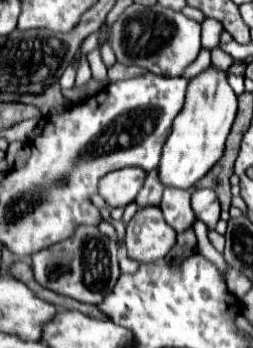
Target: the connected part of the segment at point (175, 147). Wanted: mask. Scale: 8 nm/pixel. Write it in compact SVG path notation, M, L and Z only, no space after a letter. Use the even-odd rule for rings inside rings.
M213 64L199 76L189 80L185 106L173 122L173 130L163 146L159 162L159 178L167 188L193 190L195 182L201 180L213 164L223 156L225 140L237 114L237 96L227 82L227 72Z

